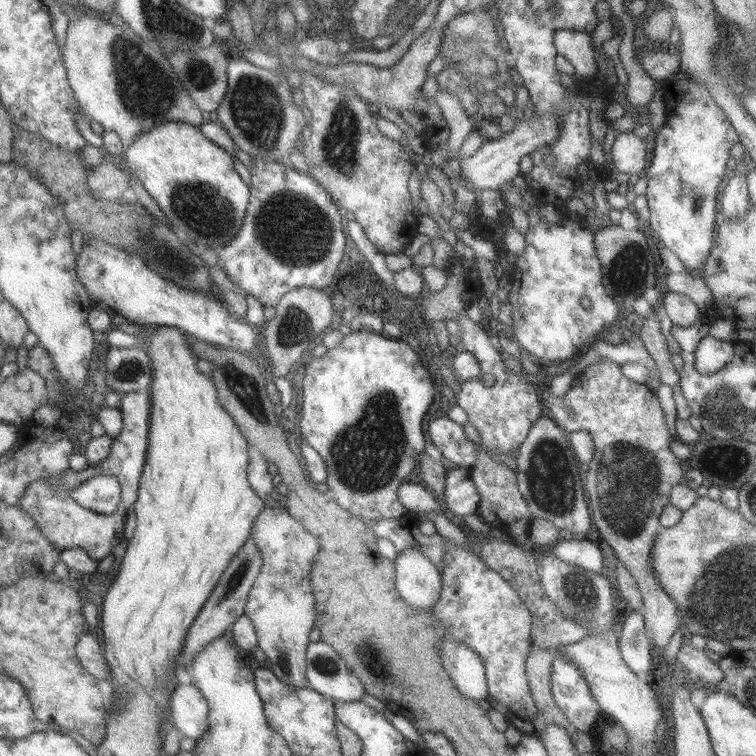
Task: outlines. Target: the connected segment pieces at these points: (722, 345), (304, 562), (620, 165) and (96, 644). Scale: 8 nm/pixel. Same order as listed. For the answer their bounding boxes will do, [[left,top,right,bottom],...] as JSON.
[[693,335,735,374],[245,503,321,688],[610,132,647,174],[77,630,112,680]]

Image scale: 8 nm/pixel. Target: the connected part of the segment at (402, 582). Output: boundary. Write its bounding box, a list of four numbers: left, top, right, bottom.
[395,547,443,610]

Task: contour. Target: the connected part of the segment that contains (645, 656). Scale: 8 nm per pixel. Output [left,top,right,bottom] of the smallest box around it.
[618,611,651,677]

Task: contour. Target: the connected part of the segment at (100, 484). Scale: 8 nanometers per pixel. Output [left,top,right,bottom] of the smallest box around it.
[69,476,122,514]

